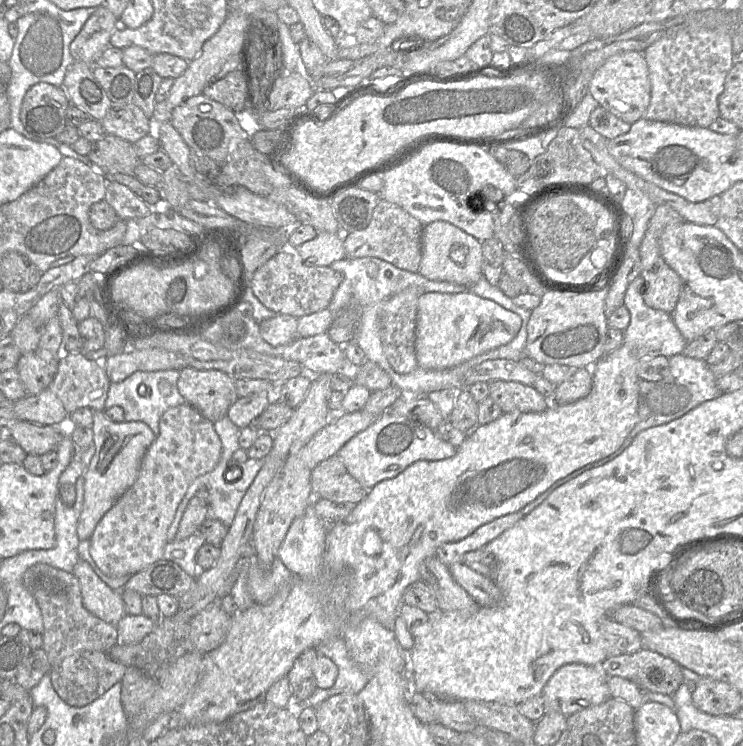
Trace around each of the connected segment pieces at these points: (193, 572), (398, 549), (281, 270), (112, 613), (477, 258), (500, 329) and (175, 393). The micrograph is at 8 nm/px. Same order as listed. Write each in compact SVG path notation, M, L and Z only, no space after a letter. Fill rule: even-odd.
M195 533L182 541L170 541L165 545L163 559L173 561L188 575L198 578L204 570L198 566L196 554L205 543L205 538L200 533Z
M640 275L629 283L625 292L623 305L630 313L630 322L627 328L623 331L622 345L618 349L605 354L591 367L592 390L588 396L576 402L565 405L551 404L543 412L512 411L502 413L499 418L486 425L478 424L471 432L467 433L465 440L460 446L457 447L457 451L454 456L442 460L418 460L409 465L396 477L380 481L374 485L374 487L368 490L366 496L353 507L347 517L335 522L334 524L331 524L327 528L324 562L326 567L334 572L342 572L347 570L350 573L348 610L351 613L366 614L371 616L385 627L393 630L393 624L396 617L399 615L399 608L403 604L402 596L405 589L413 582L421 579L419 573L421 563L425 559L435 555L436 550L440 545L446 542L459 541L485 523L488 523L498 517L520 511L528 503L532 502L540 494L545 492L556 481L566 477L582 466L609 456L620 448L627 436L639 421L639 378L637 376L637 367L639 363L650 360L657 356L665 356L670 358L674 355L681 354L688 343L675 326L671 314L661 310L652 309L645 304L643 299L645 290L645 280Z
M296 249L280 250L252 276L250 287L257 299L277 314L300 318L328 308L342 282L342 275L329 266L306 266Z
M79 559L74 575L79 579L86 608L101 619L118 625L127 614L121 591L109 587L93 570L91 565Z
M446 221L424 225L421 237L421 262L418 272L428 280L447 281L471 287L482 276L481 242Z
M471 291L428 292L418 299L415 354L418 366L427 370L456 367L486 351L509 343L521 328L521 317L492 300Z
M177 369L159 371L136 371L123 381L111 383L105 401L105 409L120 406L124 410L123 422L142 421L146 423L157 437L162 415L170 408L186 403L179 393L177 381L180 371ZM147 387L149 391L147 391Z

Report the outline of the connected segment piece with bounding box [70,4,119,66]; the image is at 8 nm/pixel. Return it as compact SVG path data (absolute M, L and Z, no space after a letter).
M103 4L93 13L70 44L74 61L94 66L104 49L110 46L110 37L119 27L119 20Z

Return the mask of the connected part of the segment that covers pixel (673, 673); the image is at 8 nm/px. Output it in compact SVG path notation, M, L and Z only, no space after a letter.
M648 649L607 658L602 667L608 677L623 677L655 693L673 695L684 683L680 664Z

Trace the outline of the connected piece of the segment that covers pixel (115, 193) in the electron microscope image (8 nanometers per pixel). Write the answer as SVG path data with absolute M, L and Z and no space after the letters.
M107 182L104 201L115 210L119 219L142 218L152 213L152 208L147 203L117 182Z

